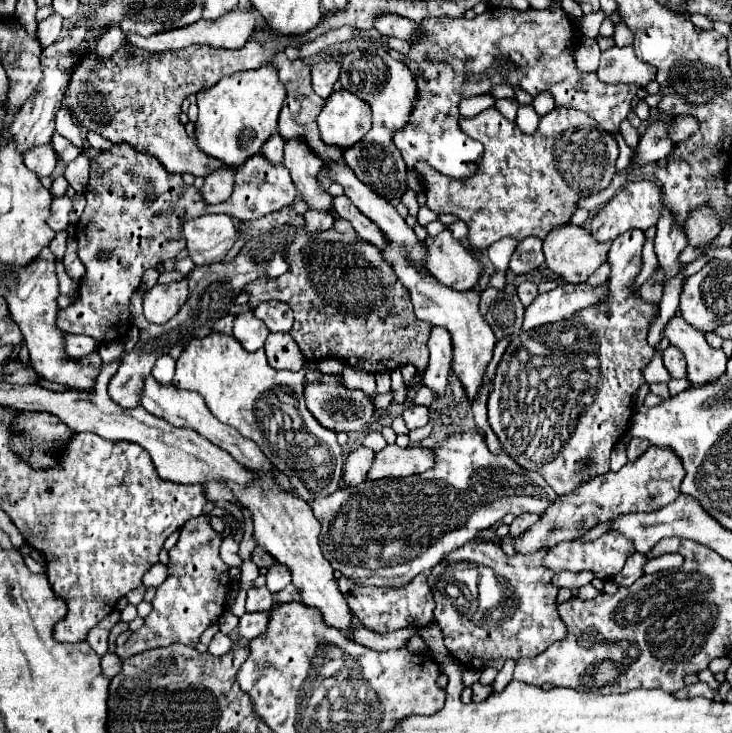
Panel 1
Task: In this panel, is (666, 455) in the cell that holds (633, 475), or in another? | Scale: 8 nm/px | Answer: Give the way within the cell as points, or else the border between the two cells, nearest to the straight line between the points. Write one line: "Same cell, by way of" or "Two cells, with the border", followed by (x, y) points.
Same cell, by way of (650, 465)

